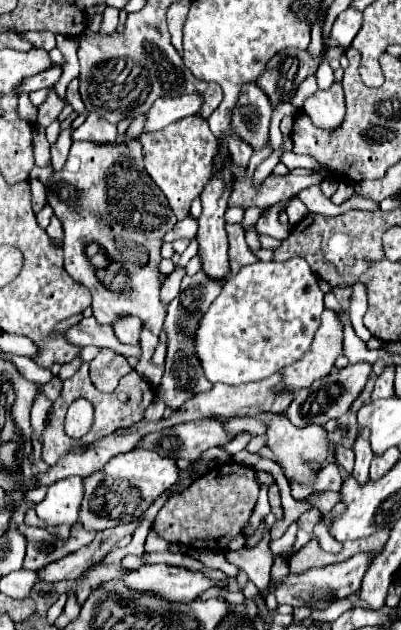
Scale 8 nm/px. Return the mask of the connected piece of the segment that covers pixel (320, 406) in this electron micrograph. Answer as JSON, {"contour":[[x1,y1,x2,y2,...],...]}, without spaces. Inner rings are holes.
{"contour":[[356,363,356,365,348,365,344,369,334,369,328,377,318,379,316,383,312,383,306,389,296,391,292,405,288,407,286,415,288,419,296,425,296,427,308,427,308,425,324,425,330,419,338,419,342,417,348,407,352,405,352,401,360,395,360,391,366,385,366,379,372,371,370,363]]}

